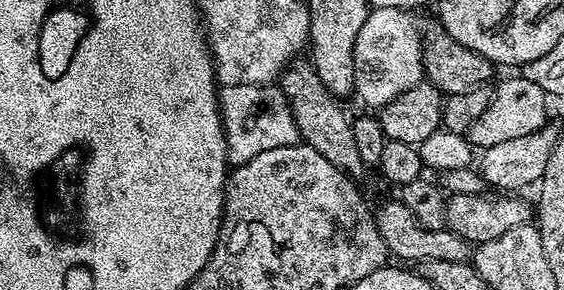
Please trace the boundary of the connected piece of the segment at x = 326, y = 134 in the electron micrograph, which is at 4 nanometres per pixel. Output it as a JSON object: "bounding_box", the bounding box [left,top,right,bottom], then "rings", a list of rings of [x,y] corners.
{"bounding_box":[278,61,366,180],"rings":[[[293,61],[292,65],[280,75],[278,85],[283,94],[288,98],[288,103],[294,116],[294,124],[298,128],[303,145],[314,148],[314,152],[322,152],[330,164],[334,164],[338,169],[353,179],[360,180],[366,173],[366,167],[362,156],[358,156],[356,141],[352,135],[353,123],[348,123],[348,118],[344,115],[341,99],[318,80],[318,72],[314,72],[311,61]]]}

